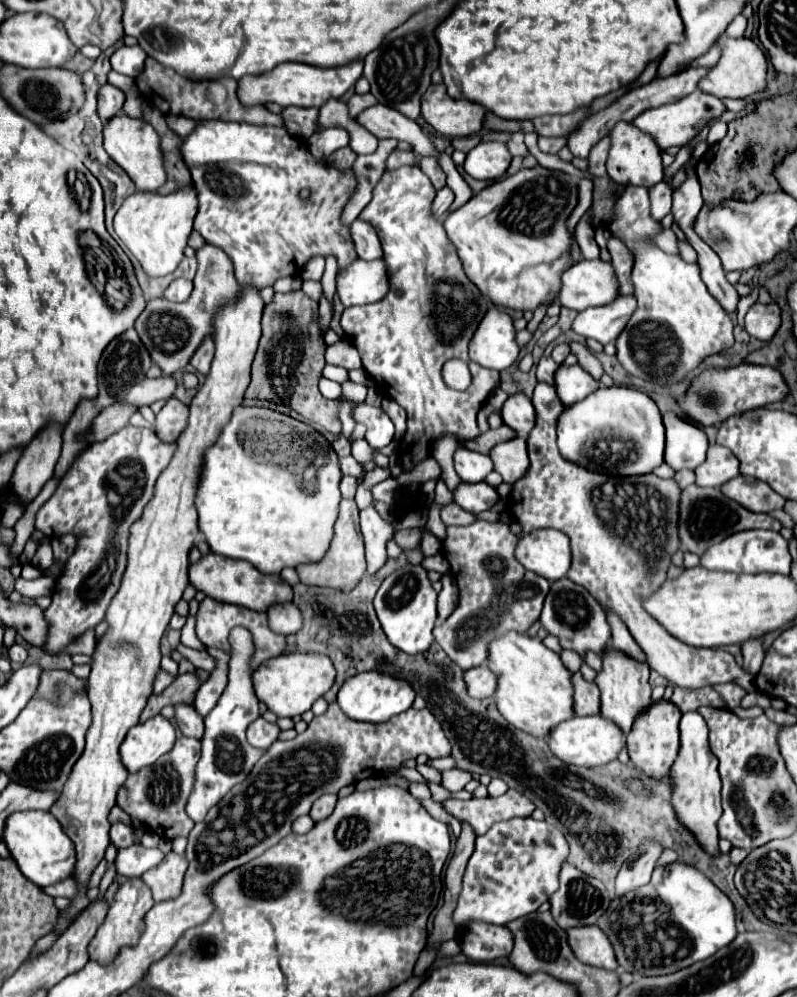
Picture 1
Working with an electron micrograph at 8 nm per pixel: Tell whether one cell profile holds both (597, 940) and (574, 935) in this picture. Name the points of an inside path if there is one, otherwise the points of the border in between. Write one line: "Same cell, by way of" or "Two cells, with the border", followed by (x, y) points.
Same cell, by way of (587, 932)

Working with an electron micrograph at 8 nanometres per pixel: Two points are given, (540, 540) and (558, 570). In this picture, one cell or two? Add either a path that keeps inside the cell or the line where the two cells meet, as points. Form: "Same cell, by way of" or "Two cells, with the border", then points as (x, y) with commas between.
Same cell, by way of (555, 553)

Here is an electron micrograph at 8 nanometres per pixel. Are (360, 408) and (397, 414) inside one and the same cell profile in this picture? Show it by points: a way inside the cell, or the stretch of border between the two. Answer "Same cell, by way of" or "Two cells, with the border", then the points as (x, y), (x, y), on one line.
Two cells, with the border (381, 406), (385, 410), (385, 413), (387, 413), (387, 415), (391, 418), (391, 421), (393, 421), (394, 423), (394, 439)

